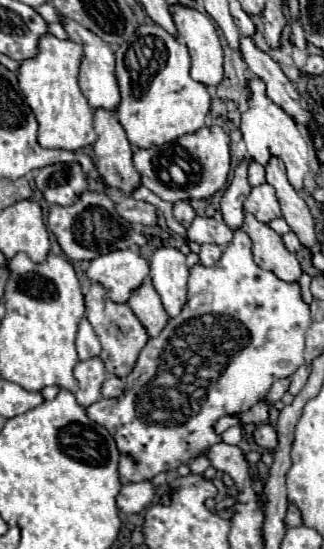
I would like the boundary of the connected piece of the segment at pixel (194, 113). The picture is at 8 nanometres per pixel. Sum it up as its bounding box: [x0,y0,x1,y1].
[116,23,210,149]

